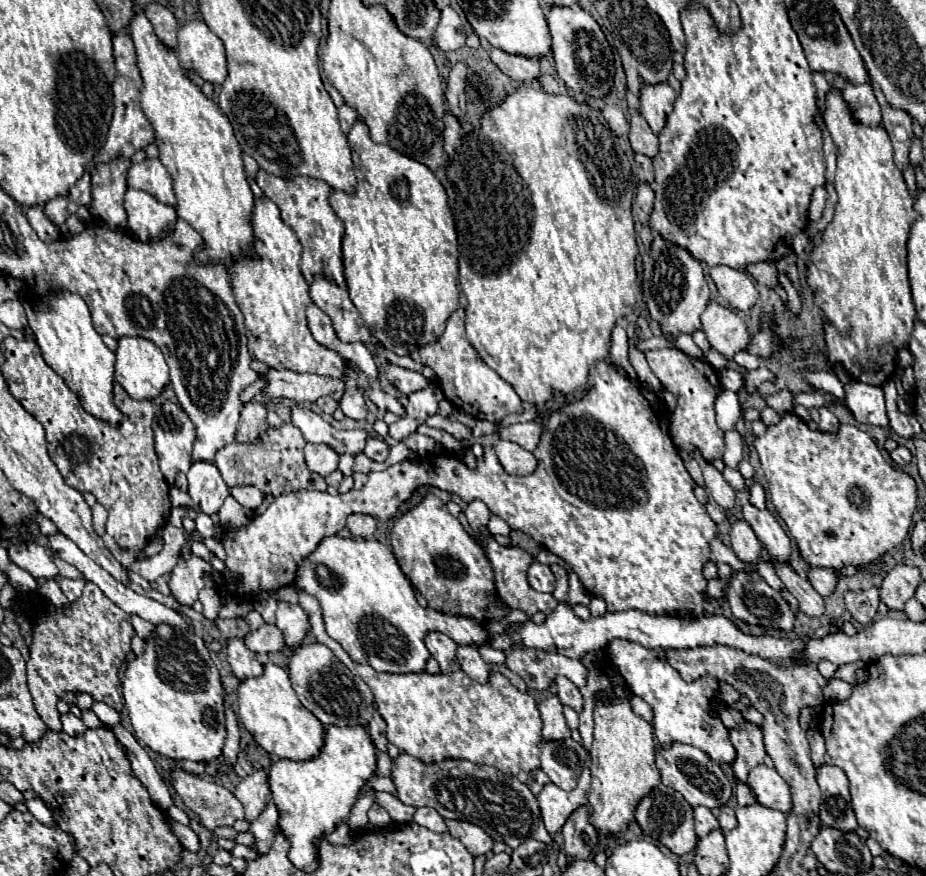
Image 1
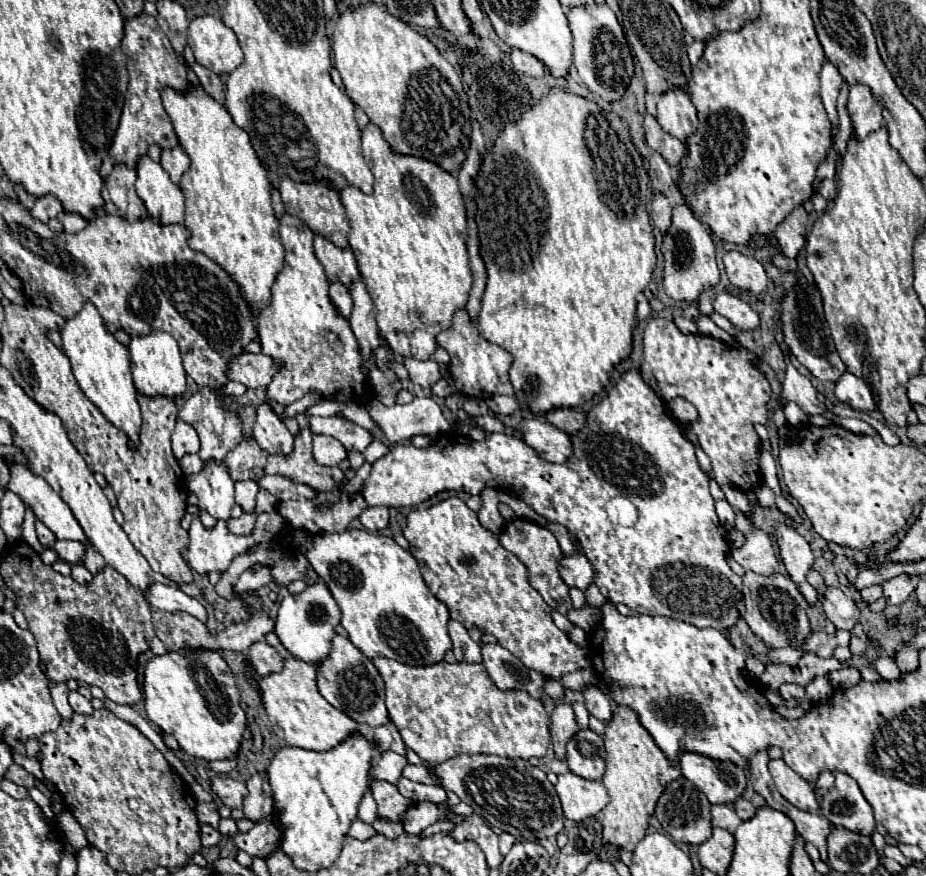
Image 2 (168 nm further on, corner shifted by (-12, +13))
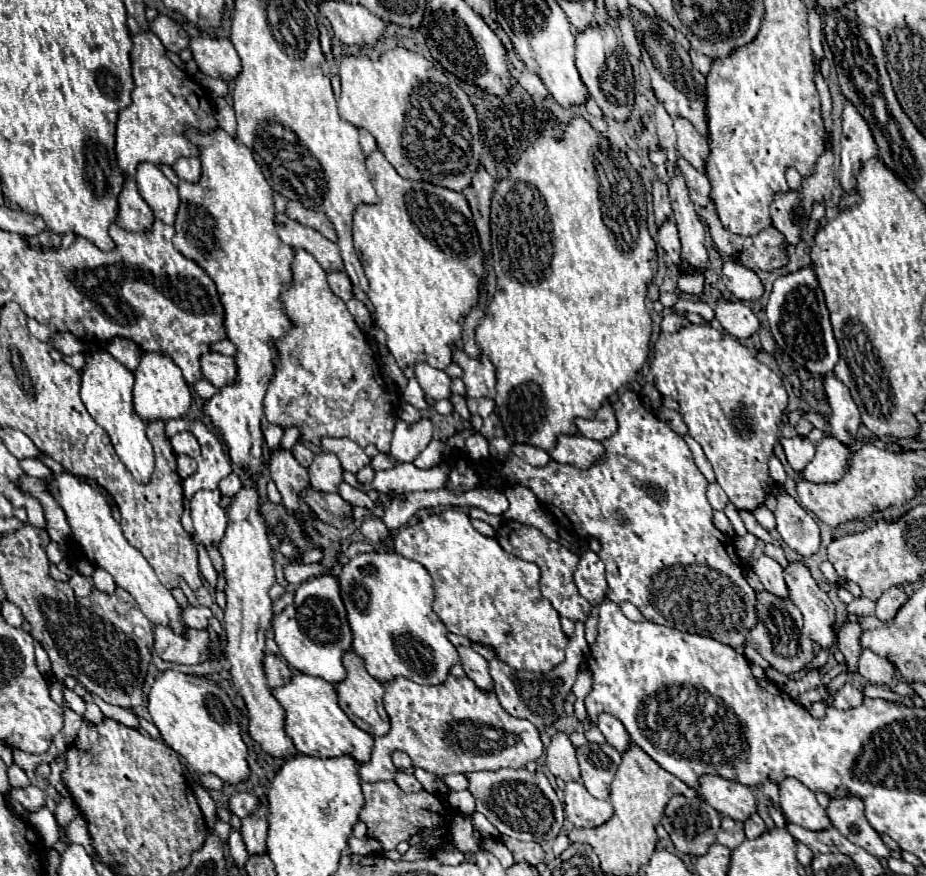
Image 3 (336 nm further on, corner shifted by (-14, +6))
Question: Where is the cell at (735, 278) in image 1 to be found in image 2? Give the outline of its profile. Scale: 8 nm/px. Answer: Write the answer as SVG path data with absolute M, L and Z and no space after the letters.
M728 251L724 255L724 267L734 287L750 291L754 295L766 291L766 285L768 285L766 271L754 257L748 257L740 251Z

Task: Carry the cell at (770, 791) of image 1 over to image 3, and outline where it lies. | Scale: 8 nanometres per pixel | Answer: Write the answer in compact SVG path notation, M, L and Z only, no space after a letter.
M786 778L780 784L780 806L784 816L806 830L826 830L832 826L826 810L818 804L814 792L810 792L796 778Z

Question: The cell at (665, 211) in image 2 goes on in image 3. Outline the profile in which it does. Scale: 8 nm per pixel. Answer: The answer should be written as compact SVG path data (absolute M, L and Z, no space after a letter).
M670 218L668 222L662 224L662 228L658 230L658 242L664 248L664 252L670 256L672 264L680 264L680 238L678 238L678 230L674 220Z

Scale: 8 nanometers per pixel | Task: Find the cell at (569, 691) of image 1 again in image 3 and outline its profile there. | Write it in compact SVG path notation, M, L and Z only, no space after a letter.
M600 714L596 726L598 726L600 732L606 736L608 744L612 744L620 754L628 750L628 746L630 746L630 736L626 734L626 728L622 726L622 722L618 722L614 716Z

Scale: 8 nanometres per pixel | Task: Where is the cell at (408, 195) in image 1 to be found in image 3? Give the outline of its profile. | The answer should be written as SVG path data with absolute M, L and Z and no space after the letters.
M380 150L372 152L366 158L366 168L372 174L380 204L362 204L356 208L352 234L354 248L370 282L368 298L376 308L376 318L386 334L388 350L394 354L398 366L402 368L414 368L416 362L428 362L432 368L444 370L452 364L452 354L456 342L462 336L466 314L478 304L482 296L484 256L472 212L464 194L460 192L446 190L428 182L412 182L400 178Z

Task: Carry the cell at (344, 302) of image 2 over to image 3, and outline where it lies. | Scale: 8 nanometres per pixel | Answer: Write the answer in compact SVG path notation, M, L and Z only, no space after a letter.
M344 270L326 272L326 278L328 278L328 284L336 296L340 296L344 302L348 302L352 298L352 284L350 284L350 278Z

